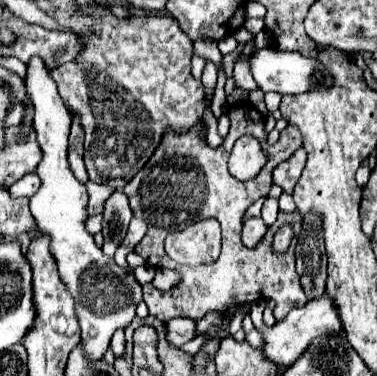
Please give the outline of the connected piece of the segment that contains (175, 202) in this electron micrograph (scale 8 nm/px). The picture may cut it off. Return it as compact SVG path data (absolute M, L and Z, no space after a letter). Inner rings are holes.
M248 101L242 105L236 105L228 109L230 115L230 131L224 137L220 147L210 147L206 137L202 135L202 121L192 125L184 133L164 133L160 145L148 159L148 163L134 175L134 179L124 187L124 193L130 199L130 207L136 217L144 217L148 223L146 235L162 235L158 237L144 237L136 245L136 253L148 261L148 265L154 267L168 267L172 271L178 271L181 282L176 287L161 291L156 289L152 283L142 286L143 300L152 317L160 321L170 321L174 317L190 317L202 319L208 311L236 311L242 305L250 305L254 301L276 301L274 317L276 321L282 321L292 309L306 305L306 295L300 287L300 277L296 273L295 247L300 234L304 233L303 218L296 211L287 213L279 211L276 222L270 226L264 239L256 247L246 247L242 243L242 221L246 209L260 197L266 195L272 183L272 172L276 163L286 161L300 145L300 131L296 127L286 127L278 139L276 145L266 145L266 133L264 133L264 117L256 107ZM252 135L260 141L262 147L266 147L268 161L260 169L260 173L254 179L238 181L228 171L228 157L232 151L232 145L236 139ZM216 217L220 221L222 229L222 242L220 257L214 263L202 263L198 266L182 265L179 269L176 263L164 253L164 237L172 233L174 229L184 229L200 219ZM284 223L292 223L294 237L286 255L276 255L272 251L272 235ZM198 268L198 272L197 272Z

